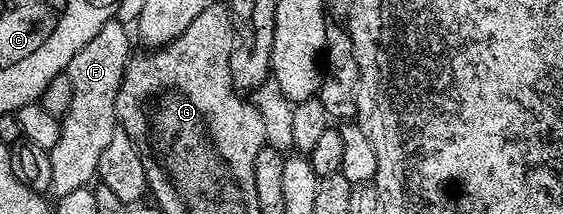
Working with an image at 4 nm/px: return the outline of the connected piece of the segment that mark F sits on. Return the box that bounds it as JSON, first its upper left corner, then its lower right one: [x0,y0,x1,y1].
[49,19,132,198]

